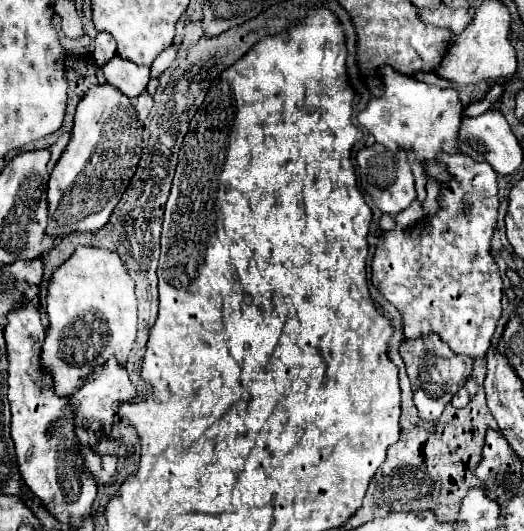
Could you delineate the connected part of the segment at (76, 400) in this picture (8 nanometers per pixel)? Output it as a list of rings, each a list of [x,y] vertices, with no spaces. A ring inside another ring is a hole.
[[[110,358],[104,366],[96,368],[94,372],[90,372],[86,378],[86,382],[76,390],[74,396],[68,398],[68,408],[72,410],[72,420],[80,426],[84,422],[92,424],[96,422],[100,426],[100,430],[104,434],[110,432],[112,428],[112,420],[114,420],[114,406],[124,402],[124,400],[130,400],[136,396],[136,390],[128,378],[128,372],[124,366],[120,366],[114,358]]]

